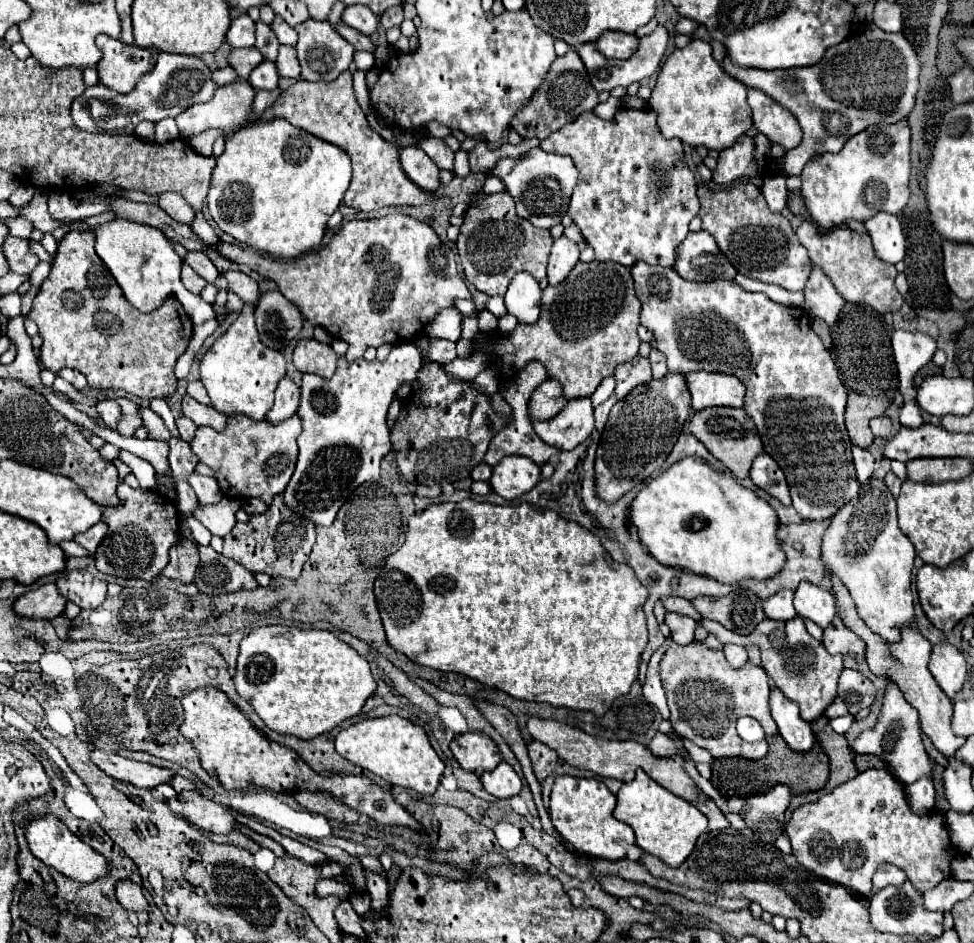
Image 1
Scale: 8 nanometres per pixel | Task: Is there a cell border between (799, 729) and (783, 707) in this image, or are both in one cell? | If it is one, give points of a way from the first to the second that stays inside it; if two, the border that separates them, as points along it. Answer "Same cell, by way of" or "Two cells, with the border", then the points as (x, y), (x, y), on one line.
Same cell, by way of (790, 719)

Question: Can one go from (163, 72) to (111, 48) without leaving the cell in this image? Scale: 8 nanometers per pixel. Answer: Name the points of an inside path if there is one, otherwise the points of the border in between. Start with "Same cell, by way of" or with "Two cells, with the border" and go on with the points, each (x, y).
Two cells, with the border (99, 84), (105, 85), (107, 88), (113, 89), (118, 93), (133, 91), (137, 88), (141, 78), (154, 69), (161, 52)

